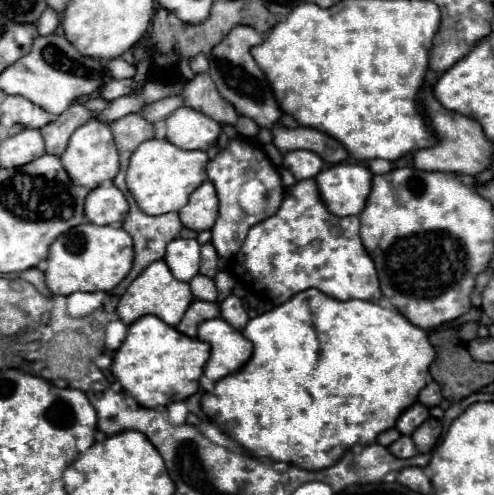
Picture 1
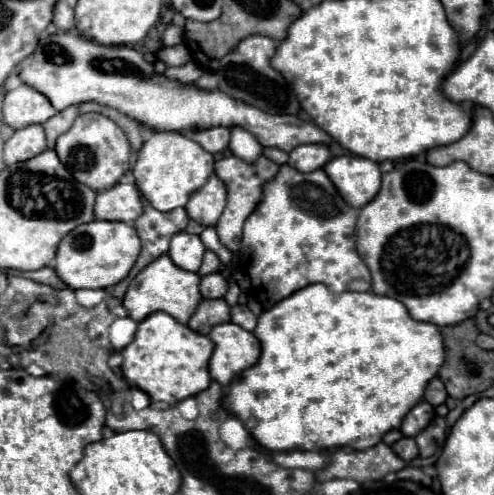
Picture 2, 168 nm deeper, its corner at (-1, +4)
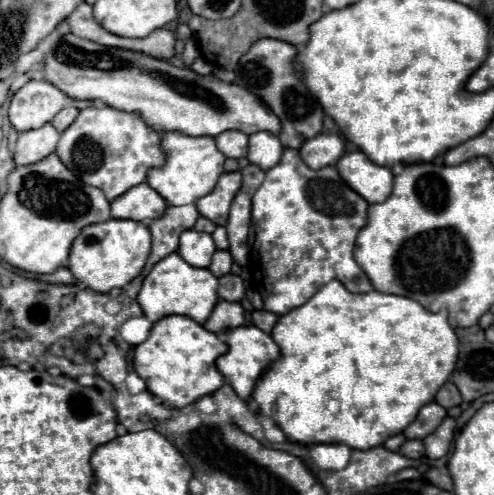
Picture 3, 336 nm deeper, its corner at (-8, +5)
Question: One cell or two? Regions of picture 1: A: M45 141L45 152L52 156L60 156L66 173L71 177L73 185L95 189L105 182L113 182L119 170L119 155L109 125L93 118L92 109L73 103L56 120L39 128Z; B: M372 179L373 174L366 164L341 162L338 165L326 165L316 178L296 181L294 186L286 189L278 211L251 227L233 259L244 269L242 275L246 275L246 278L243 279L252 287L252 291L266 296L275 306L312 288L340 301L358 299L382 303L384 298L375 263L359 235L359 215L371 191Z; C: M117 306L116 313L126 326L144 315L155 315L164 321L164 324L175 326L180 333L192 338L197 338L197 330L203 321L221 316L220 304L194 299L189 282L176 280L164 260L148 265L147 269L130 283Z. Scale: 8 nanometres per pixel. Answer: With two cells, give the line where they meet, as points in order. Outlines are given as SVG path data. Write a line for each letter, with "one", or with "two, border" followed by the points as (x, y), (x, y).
A: two, border (92, 118), (82, 124), (69, 137), (69, 141), (60, 156)
B: two, border (315, 178), (318, 195), (331, 212), (338, 216), (358, 216)
C: two, border (194, 299), (183, 312), (181, 319), (174, 325)

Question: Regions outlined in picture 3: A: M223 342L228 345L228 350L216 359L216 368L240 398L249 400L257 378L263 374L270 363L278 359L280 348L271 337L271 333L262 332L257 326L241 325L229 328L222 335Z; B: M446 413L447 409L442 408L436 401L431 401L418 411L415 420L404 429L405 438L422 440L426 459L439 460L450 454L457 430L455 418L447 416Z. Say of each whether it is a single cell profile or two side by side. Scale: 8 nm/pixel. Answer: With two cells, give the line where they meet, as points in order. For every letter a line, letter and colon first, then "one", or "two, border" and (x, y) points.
A: one
B: two, border (446, 415), (433, 431), (421, 439)

